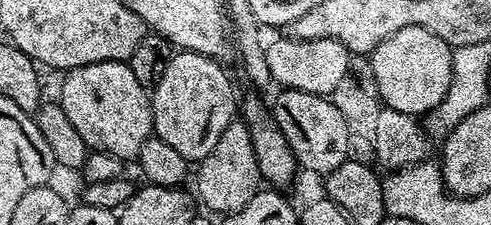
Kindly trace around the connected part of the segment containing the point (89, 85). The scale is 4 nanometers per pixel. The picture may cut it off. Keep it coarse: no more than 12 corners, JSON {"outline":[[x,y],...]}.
{"outline":[[128,62],[64,72],[61,108],[85,144],[136,160],[150,92]]}

